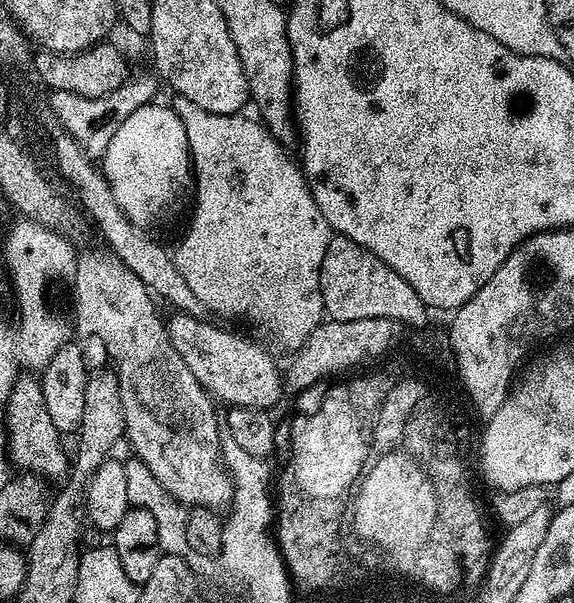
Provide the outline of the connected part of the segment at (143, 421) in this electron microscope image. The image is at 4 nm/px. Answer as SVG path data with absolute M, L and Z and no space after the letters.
M148 288L135 293L134 299L117 299L111 289L103 289L97 298L97 311L91 312L82 324L103 340L108 355L115 360L113 371L119 377L125 437L135 448L132 449L134 456L144 461L158 483L180 504L186 507L206 506L215 511L219 509L218 505L227 505L233 497L232 477L221 464L221 421L215 418L211 394L201 387L201 383L197 383L193 371L185 367L185 359L177 355L167 334L164 318L159 318L155 310L155 303L156 298Z

